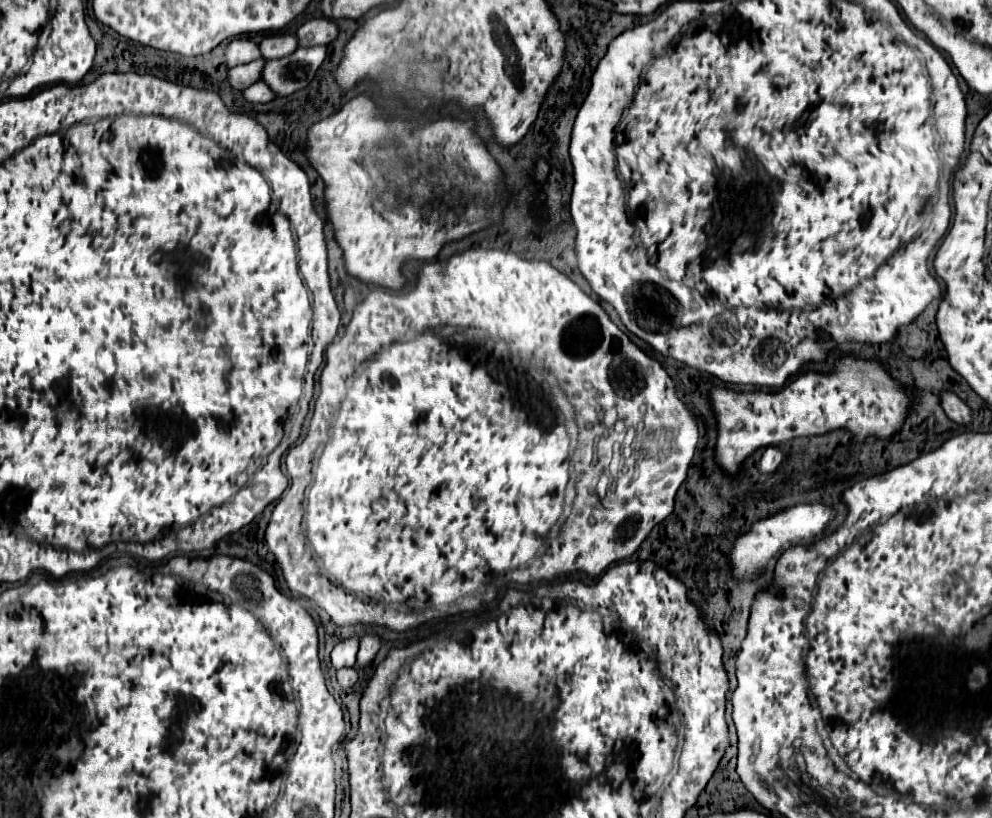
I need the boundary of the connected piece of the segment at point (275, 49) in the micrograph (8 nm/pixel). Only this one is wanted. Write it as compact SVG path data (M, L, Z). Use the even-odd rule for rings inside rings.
M285 34L285 36L267 36L267 38L261 40L259 48L261 48L261 54L263 54L265 60L281 58L281 56L287 56L293 50L297 50L297 38L291 36L291 34Z

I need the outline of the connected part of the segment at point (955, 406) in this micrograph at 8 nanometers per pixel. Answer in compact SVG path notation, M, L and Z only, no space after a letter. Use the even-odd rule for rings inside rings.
M953 392L941 396L941 406L943 406L945 414L947 414L953 422L963 424L963 426L969 426L969 424L973 422L973 418L971 418L971 408L969 408L961 398L957 398Z

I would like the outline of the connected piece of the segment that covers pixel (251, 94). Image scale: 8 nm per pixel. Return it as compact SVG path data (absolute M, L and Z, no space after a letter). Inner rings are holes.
M261 80L243 90L243 98L245 98L247 102L253 102L253 104L261 102L261 98L265 98L265 96L273 96L273 92L271 92L269 88L265 88L265 84L263 84Z

